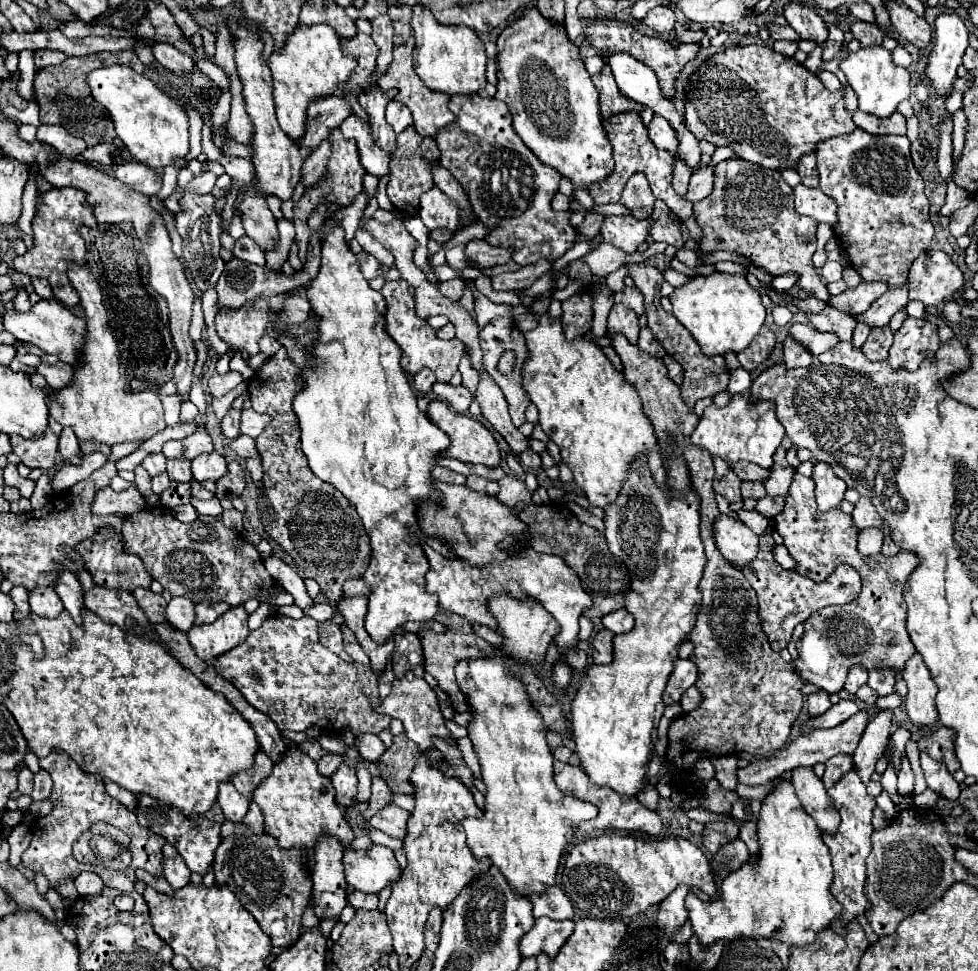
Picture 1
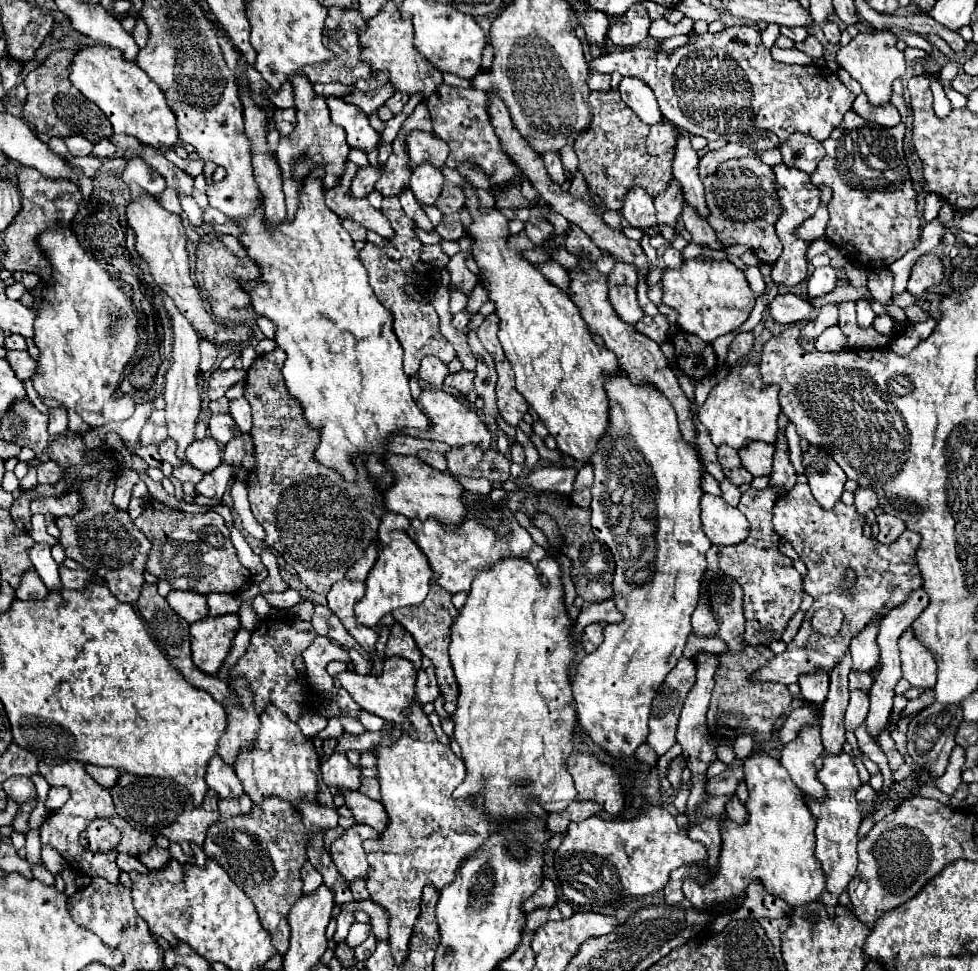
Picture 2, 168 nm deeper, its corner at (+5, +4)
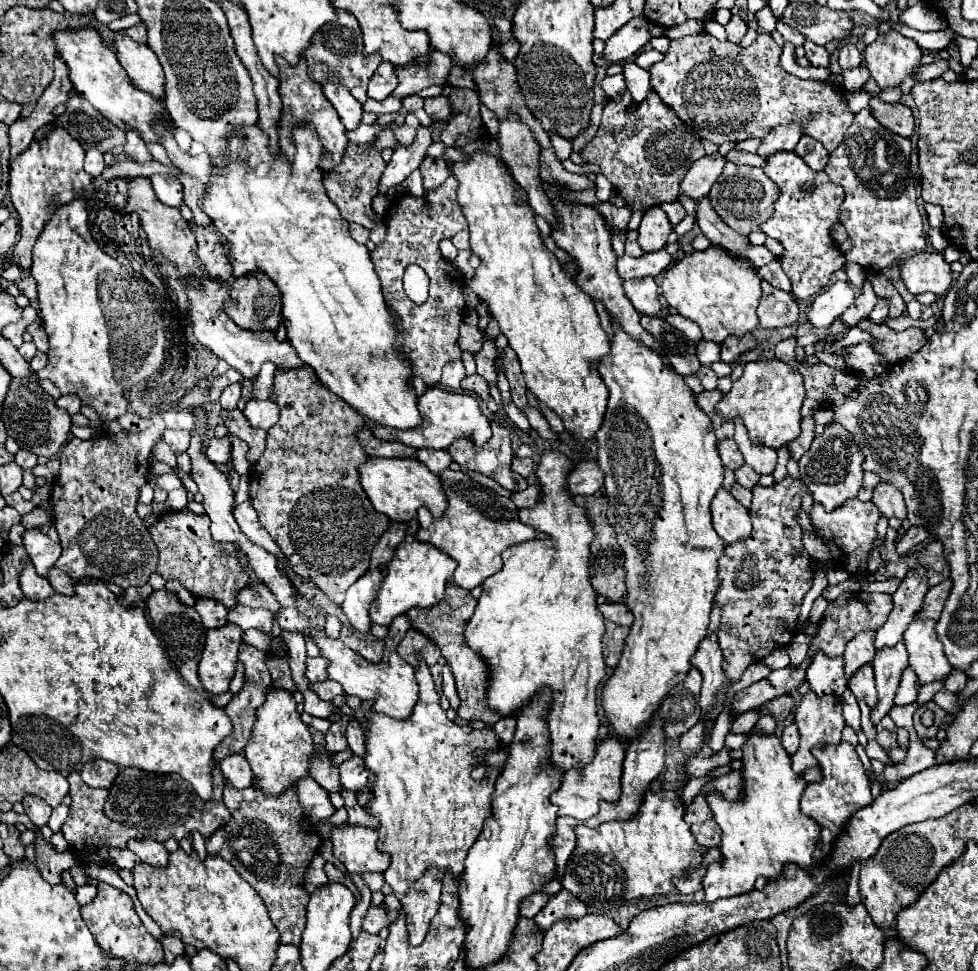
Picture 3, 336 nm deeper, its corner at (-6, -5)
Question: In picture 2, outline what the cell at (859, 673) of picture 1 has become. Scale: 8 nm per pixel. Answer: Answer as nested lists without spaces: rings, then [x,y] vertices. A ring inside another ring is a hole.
[[[873,623],[871,627],[863,629],[861,635],[857,635],[853,641],[851,641],[851,647],[849,647],[849,655],[853,659],[853,671],[861,671],[861,673],[869,673],[873,671],[873,665],[877,665],[877,643],[875,643],[875,637],[877,637],[877,631],[879,631],[879,623]]]

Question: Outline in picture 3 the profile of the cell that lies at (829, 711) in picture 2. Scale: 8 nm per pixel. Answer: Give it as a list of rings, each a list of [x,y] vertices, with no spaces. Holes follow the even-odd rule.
[[[864,632],[846,644],[846,652],[844,652],[846,676],[854,674],[860,666],[872,662],[872,658],[876,656],[874,636],[876,636],[876,632]]]

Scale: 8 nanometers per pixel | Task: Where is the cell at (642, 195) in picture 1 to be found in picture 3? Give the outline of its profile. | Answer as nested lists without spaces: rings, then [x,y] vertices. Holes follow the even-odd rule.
[[[648,208],[638,228],[638,244],[644,252],[658,252],[668,244],[672,224],[662,208]]]

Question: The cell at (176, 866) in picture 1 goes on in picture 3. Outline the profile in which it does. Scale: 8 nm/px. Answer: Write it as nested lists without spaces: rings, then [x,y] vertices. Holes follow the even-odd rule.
[[[132,838],[128,848],[146,864],[150,866],[168,866],[168,852],[164,844],[156,842],[154,838]]]

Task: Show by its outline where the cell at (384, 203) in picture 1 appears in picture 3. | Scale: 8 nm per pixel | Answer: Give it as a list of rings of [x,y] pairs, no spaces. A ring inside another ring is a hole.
[[[380,62],[380,66],[376,68],[374,76],[370,78],[368,96],[372,100],[380,102],[386,96],[390,96],[396,86],[398,86],[398,78],[396,78],[396,72],[394,72],[394,66],[390,62]]]

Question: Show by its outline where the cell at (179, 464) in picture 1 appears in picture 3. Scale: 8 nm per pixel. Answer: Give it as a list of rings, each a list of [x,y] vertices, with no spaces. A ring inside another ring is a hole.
[[[166,430],[164,442],[168,442],[174,452],[184,452],[188,448],[188,442],[190,442],[190,432],[186,432],[186,430]]]

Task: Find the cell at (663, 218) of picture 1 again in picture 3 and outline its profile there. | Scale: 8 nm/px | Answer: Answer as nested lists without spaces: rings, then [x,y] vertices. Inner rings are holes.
[[[720,152],[700,158],[698,162],[694,162],[690,166],[688,174],[684,176],[684,180],[680,184],[680,190],[686,192],[690,198],[704,198],[710,192],[716,178],[720,176],[724,162],[726,160]]]

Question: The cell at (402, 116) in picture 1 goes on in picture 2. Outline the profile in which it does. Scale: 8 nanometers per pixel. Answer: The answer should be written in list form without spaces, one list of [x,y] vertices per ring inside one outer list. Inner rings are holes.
[[[395,91],[393,95],[391,95],[391,99],[385,103],[385,107],[389,107],[389,111],[393,113],[393,115],[399,115],[401,111],[403,111],[403,107],[405,107],[405,103],[407,103],[407,95],[405,93],[399,93],[399,91]]]

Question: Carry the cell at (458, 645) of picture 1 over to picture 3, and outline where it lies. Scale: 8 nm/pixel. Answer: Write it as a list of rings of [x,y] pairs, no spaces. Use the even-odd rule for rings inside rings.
[[[450,582],[446,586],[446,594],[440,600],[440,604],[430,606],[428,610],[410,610],[408,614],[412,618],[412,626],[420,630],[422,634],[426,634],[428,638],[432,638],[440,646],[442,656],[452,668],[452,673],[456,678],[456,690],[460,696],[458,716],[464,720],[470,720],[470,718],[482,720],[484,724],[492,726],[500,720],[500,714],[492,714],[484,706],[484,694],[488,692],[488,670],[484,670],[484,662],[480,662],[480,658],[476,658],[476,654],[472,654],[472,650],[468,650],[468,644],[464,642],[464,626],[470,622],[474,608],[476,608],[476,600],[472,598],[472,594]]]

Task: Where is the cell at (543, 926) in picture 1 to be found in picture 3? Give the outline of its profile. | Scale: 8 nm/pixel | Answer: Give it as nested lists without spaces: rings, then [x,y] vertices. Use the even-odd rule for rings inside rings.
[[[562,888],[560,892],[548,898],[548,906],[544,906],[544,910],[536,914],[534,920],[542,930],[548,930],[556,920],[580,918],[586,914],[588,914],[588,906],[584,906],[584,902],[576,898],[576,894],[568,894],[568,890]]]

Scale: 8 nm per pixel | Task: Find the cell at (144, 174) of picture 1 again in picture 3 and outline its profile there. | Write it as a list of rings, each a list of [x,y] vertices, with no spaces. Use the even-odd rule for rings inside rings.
[[[154,174],[150,176],[152,188],[158,200],[166,206],[180,206],[182,204],[182,184],[168,174]]]

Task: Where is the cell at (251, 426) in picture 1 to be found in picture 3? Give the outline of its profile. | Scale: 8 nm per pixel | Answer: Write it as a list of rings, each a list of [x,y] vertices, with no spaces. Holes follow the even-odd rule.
[[[250,400],[244,408],[244,416],[252,426],[270,430],[270,426],[274,426],[280,418],[280,408],[274,400]]]

